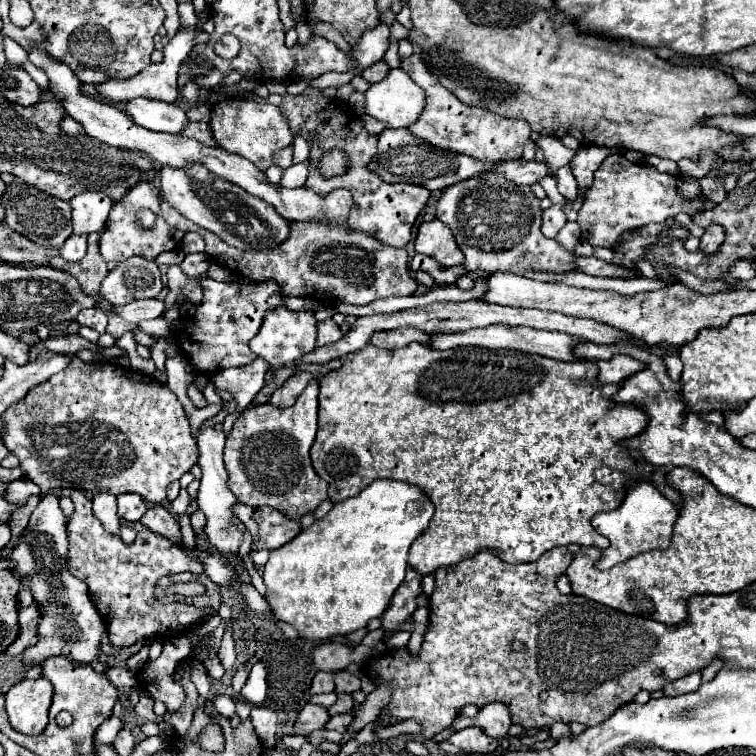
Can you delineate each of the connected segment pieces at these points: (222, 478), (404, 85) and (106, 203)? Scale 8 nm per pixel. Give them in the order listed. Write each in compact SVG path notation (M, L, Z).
M200 427L198 435L198 449L200 449L200 469L202 469L202 479L200 479L200 489L198 489L198 507L200 511L206 515L208 523L206 523L206 533L210 537L210 543L222 553L222 555L234 555L238 553L238 547L242 543L242 531L230 521L230 517L234 517L232 513L232 505L236 503L234 493L230 493L226 481L226 469L224 469L224 461L222 461L222 449L224 449L224 441L226 435L224 431L216 431L214 427Z
M392 69L384 81L374 83L364 95L366 113L394 129L410 127L426 105L426 93L402 69Z
M80 193L70 201L70 205L74 235L90 235L94 231L102 231L112 209L112 201L106 197L106 193Z

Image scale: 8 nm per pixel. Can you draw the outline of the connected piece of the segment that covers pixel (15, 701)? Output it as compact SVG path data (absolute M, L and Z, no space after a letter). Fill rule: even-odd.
M46 677L24 679L6 693L10 725L24 735L40 735L48 725L52 683Z

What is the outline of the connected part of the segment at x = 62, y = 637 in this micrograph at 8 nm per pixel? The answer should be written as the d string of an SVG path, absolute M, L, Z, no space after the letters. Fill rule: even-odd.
M54 493L42 495L38 507L32 511L28 529L18 547L14 547L12 551L4 549L4 557L18 563L14 573L18 573L22 587L28 587L32 591L34 601L38 601L38 607L42 609L42 641L24 651L26 665L38 665L52 655L64 655L76 663L92 663L94 657L98 657L100 637L106 631L106 623L98 609L94 609L94 603L88 597L86 583L72 577L66 569L66 553L66 523L58 505L58 497ZM26 573L30 575L30 579L24 579Z

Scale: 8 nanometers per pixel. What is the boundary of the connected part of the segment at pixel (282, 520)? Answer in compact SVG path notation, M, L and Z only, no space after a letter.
M258 507L254 509L254 521L258 523L258 551L260 549L278 549L292 541L302 529L300 521L286 517L278 509Z

